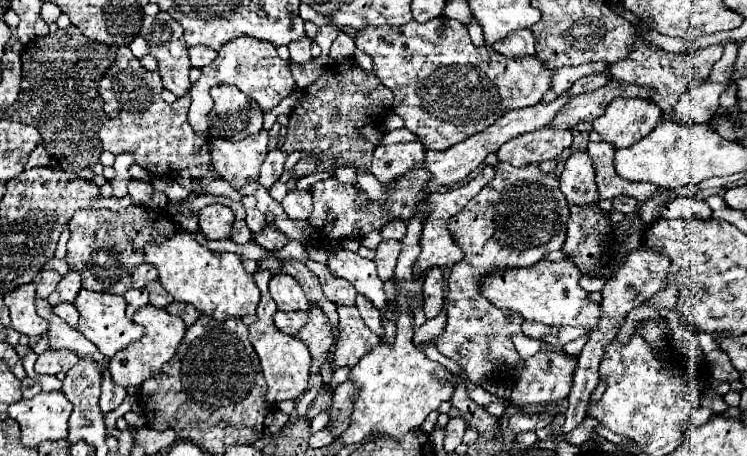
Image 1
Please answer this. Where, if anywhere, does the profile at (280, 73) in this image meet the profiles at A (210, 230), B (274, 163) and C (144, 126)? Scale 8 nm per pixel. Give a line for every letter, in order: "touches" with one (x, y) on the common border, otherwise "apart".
A: apart
B: apart
C: touches (189, 121)

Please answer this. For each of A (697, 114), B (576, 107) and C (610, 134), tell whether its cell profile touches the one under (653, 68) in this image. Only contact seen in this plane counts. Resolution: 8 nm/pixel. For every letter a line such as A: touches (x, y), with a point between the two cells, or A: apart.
A: touches (684, 91)
B: touches (635, 84)
C: touches (657, 106)

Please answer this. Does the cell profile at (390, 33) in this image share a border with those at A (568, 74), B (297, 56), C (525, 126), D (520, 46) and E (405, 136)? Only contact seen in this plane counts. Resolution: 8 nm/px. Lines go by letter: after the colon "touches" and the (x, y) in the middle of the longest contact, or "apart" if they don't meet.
A: touches (550, 79)
B: apart
C: touches (484, 128)
D: touches (508, 56)
E: touches (412, 133)

